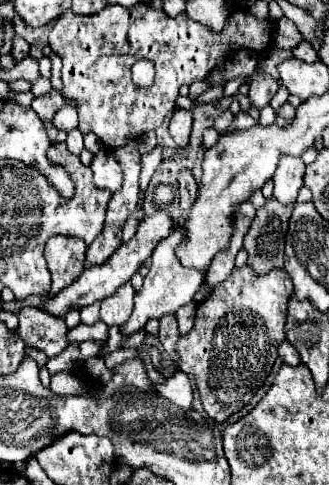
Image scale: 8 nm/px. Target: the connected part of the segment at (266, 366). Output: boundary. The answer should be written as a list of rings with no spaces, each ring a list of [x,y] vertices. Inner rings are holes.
[[[248,265],[232,269],[230,277],[212,289],[212,295],[198,305],[190,333],[178,341],[180,371],[194,377],[202,409],[216,423],[226,421],[242,409],[264,385],[278,347],[286,339],[286,303],[292,297],[292,279],[284,269],[256,275]]]

